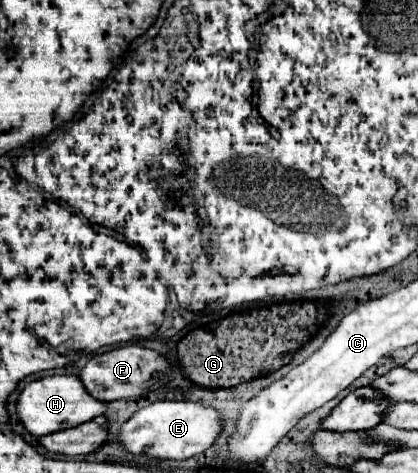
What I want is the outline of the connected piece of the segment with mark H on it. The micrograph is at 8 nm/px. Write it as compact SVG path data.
M48 375L40 377L36 381L30 381L18 401L16 401L16 415L20 423L26 427L26 431L34 437L42 437L60 429L70 429L74 425L86 423L106 411L106 405L98 399L94 399L84 387L82 381L76 375Z

